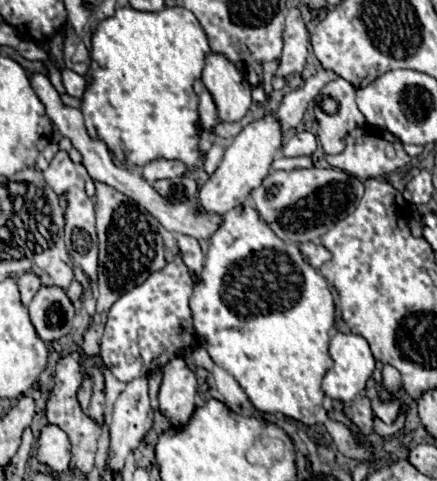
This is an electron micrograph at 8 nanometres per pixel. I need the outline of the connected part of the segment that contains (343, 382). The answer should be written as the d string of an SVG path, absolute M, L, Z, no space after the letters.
M338 332L330 340L330 356L334 360L334 366L326 372L326 376L322 380L322 390L332 400L338 400L338 402L348 404L348 402L352 402L366 388L366 382L368 382L368 378L374 372L374 364L376 362L374 362L372 350L370 350L368 342L362 336Z

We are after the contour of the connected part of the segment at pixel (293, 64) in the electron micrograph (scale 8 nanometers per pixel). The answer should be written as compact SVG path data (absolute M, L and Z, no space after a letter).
M290 8L284 20L284 50L280 56L278 74L284 78L300 76L306 66L308 46L310 46L310 34L304 26L300 10Z

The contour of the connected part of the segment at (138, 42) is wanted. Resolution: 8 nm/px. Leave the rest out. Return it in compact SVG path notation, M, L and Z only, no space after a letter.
M118 8L114 16L102 20L98 24L98 28L94 30L92 34L92 52L90 52L90 68L86 72L86 78L88 78L88 84L86 84L86 92L82 96L82 114L84 114L84 124L86 124L86 130L90 134L90 138L94 140L102 140L110 154L116 158L118 166L122 168L140 168L152 160L158 160L158 158L166 158L166 160L178 160L186 166L188 172L196 172L204 166L204 152L198 150L198 142L200 142L200 118L198 118L198 96L192 88L194 80L198 78L198 72L202 72L204 68L204 56L206 52L210 52L210 46L208 46L208 38L206 38L206 32L202 30L198 18L186 10L186 8L164 8L160 12L138 12L134 8Z

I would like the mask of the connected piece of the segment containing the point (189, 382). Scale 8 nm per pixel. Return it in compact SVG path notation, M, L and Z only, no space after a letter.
M182 358L170 360L162 368L162 384L158 392L160 412L172 424L186 424L196 408L196 376Z

